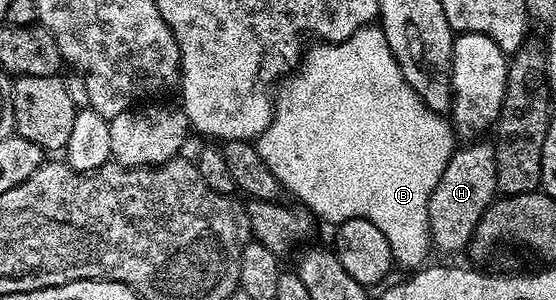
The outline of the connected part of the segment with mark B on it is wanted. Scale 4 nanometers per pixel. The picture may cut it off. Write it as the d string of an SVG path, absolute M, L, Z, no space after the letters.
M369 26L360 28L350 38L346 38L337 44L320 42L315 45L317 48L309 47L303 53L302 59L298 65L296 77L285 79L284 96L277 95L274 100L274 111L272 121L268 129L258 138L258 147L262 154L262 162L270 166L270 170L278 178L281 189L293 192L297 196L299 203L312 213L313 217L329 220L332 226L337 226L348 219L368 219L374 225L378 226L386 236L386 241L390 244L392 259L397 265L408 270L416 270L425 263L424 260L430 253L430 237L428 234L428 203L430 194L434 186L438 186L438 178L442 178L442 170L446 170L448 161L452 159L454 151L454 129L447 119L441 113L430 110L414 94L414 90L406 82L406 78L400 69L400 63L394 58L390 46L386 42L386 34L383 28L379 26Z

